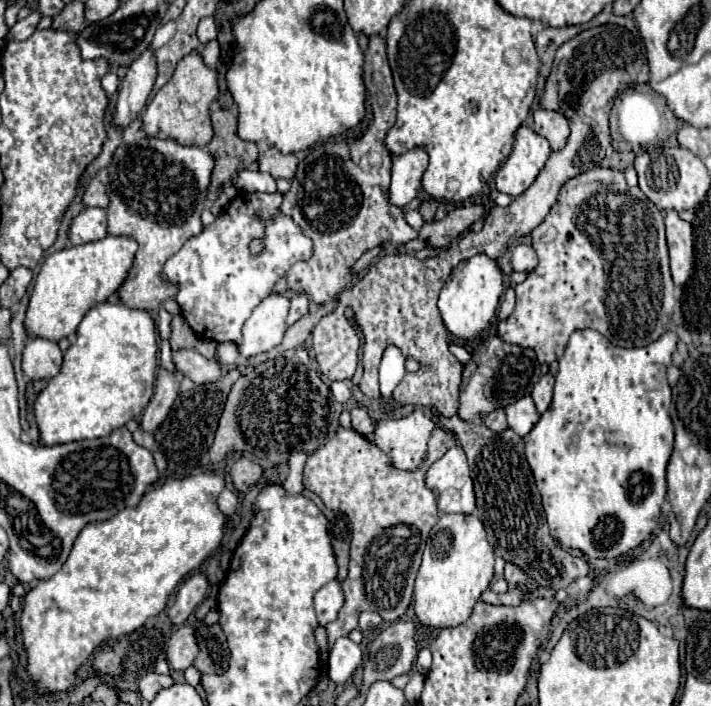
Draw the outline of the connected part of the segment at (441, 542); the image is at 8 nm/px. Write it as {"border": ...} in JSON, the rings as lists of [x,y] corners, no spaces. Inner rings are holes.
{"border":[[[442,515],[428,537],[432,545],[424,549],[424,559],[414,583],[412,609],[416,619],[428,629],[458,627],[470,617],[472,607],[490,585],[494,575],[494,553],[486,541],[482,521],[474,515]]]}

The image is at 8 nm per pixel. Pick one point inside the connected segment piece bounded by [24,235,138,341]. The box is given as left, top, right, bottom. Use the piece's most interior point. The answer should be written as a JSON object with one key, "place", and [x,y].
{"place":[71,281]}

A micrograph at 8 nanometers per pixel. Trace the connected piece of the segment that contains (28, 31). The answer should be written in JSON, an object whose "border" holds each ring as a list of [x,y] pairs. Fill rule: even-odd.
{"border":[[[32,11],[26,19],[20,19],[20,21],[16,21],[14,27],[10,27],[4,41],[26,41],[34,33],[38,21],[40,21],[40,13]]]}

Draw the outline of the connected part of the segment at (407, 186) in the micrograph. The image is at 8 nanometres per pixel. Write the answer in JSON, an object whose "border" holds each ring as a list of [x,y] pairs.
{"border":[[[416,147],[392,161],[392,183],[390,183],[390,203],[402,207],[410,203],[420,191],[420,179],[426,171],[428,155],[422,147]]]}

